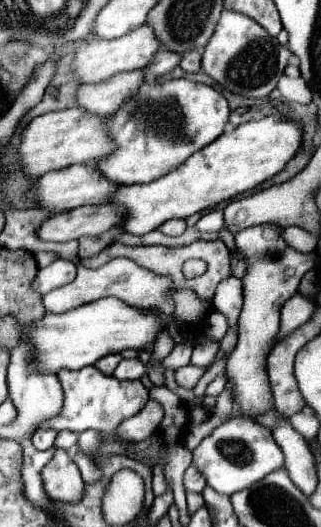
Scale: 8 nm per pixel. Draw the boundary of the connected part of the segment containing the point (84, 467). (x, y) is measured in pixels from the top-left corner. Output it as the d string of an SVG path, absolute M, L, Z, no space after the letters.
M73 455L73 461L77 463L85 483L93 483L93 481L101 481L101 469L85 455Z

